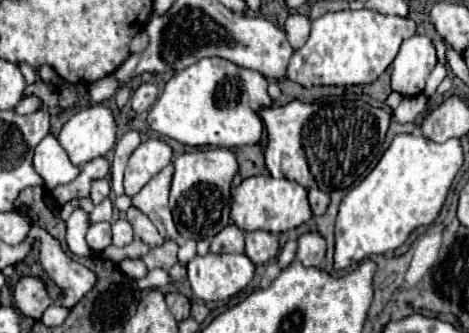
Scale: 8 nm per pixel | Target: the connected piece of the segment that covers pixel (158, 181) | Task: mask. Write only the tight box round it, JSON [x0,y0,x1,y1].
[133,164,177,238]

